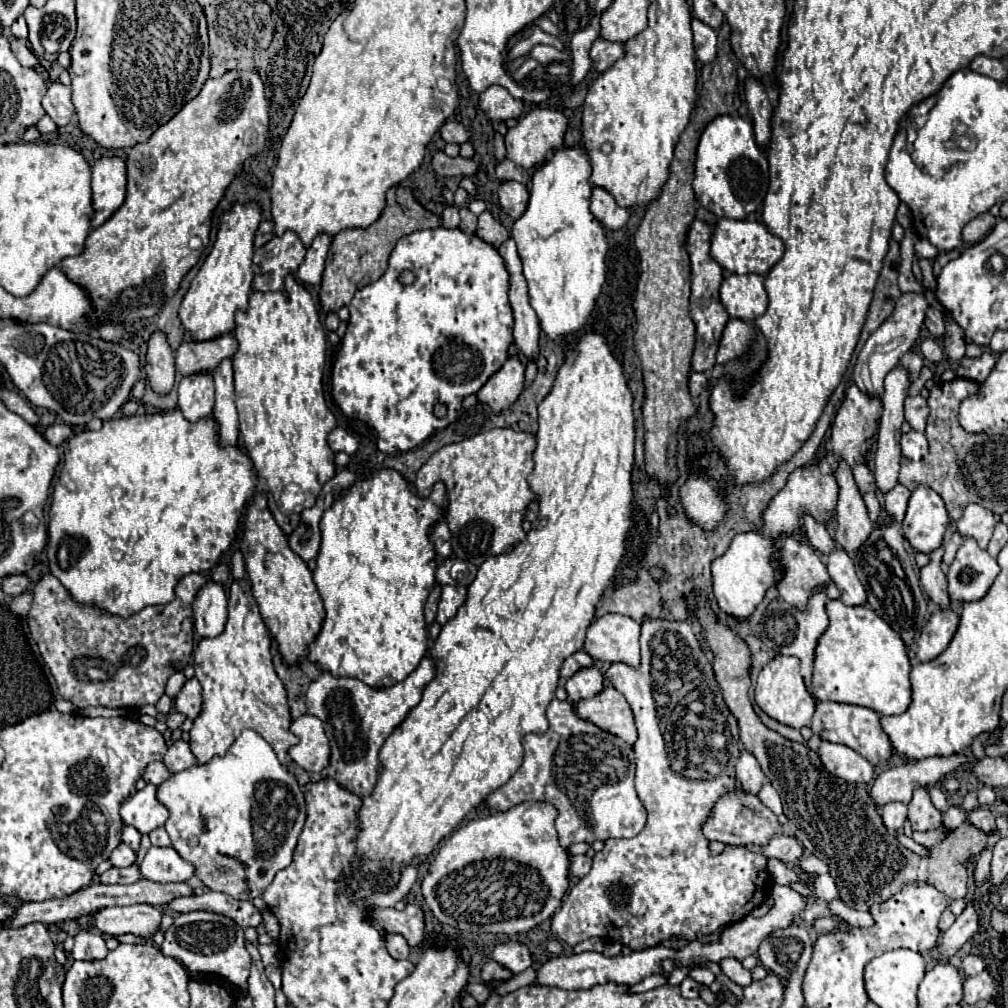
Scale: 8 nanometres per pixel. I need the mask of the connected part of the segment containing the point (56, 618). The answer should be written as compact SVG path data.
M52 574L42 576L34 590L32 616L38 610L38 618L26 618L32 638L36 640L46 666L58 682L60 694L78 708L88 706L108 706L108 708L140 708L146 704L156 704L164 694L166 680L170 672L184 668L192 662L194 648L194 622L192 622L192 602L196 592L206 584L202 574L186 574L174 588L176 598L164 606L148 606L130 618L112 616L98 606L78 604L70 598L70 592Z

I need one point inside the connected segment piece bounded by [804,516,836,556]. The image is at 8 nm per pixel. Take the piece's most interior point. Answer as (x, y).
(818, 535)

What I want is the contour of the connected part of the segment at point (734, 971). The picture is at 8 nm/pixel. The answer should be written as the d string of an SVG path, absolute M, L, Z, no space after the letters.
M726 958L719 963L722 971L732 982L736 982L738 986L748 986L752 982L748 970L746 970L742 963L735 958Z

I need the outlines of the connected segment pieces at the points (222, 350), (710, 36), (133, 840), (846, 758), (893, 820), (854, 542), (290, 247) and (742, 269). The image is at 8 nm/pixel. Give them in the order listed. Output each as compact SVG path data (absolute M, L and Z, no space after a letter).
M230 332L202 342L184 338L176 350L176 370L184 376L202 370L214 372L214 368L224 358L232 358L234 352L236 352L236 338Z
M694 18L692 20L692 32L694 32L694 50L696 50L696 58L700 62L712 62L716 56L716 30L710 28L708 24L704 24L702 20Z
M126 826L126 828L124 828L122 840L124 840L124 844L130 844L130 848L132 848L134 852L138 852L138 846L140 846L140 832L138 832L134 826Z
M822 742L818 754L824 768L848 784L868 784L874 778L872 764L844 744Z
M888 802L882 806L882 820L890 832L902 830L906 814L908 814L908 806L902 802Z
M840 462L836 470L836 482L840 486L840 494L838 494L838 504L836 504L838 528L836 528L834 540L848 554L852 554L866 542L866 538L874 530L874 524L868 518L868 510L856 488L852 470L846 462Z
M286 230L282 236L274 236L266 246L254 254L254 282L252 288L260 292L282 290L284 278L294 274L306 256L306 248L298 234Z
M722 218L714 226L712 232L712 258L726 270L734 274L762 274L766 276L768 270L782 258L784 244L778 236L774 236L764 224L748 222L748 220L728 220Z

